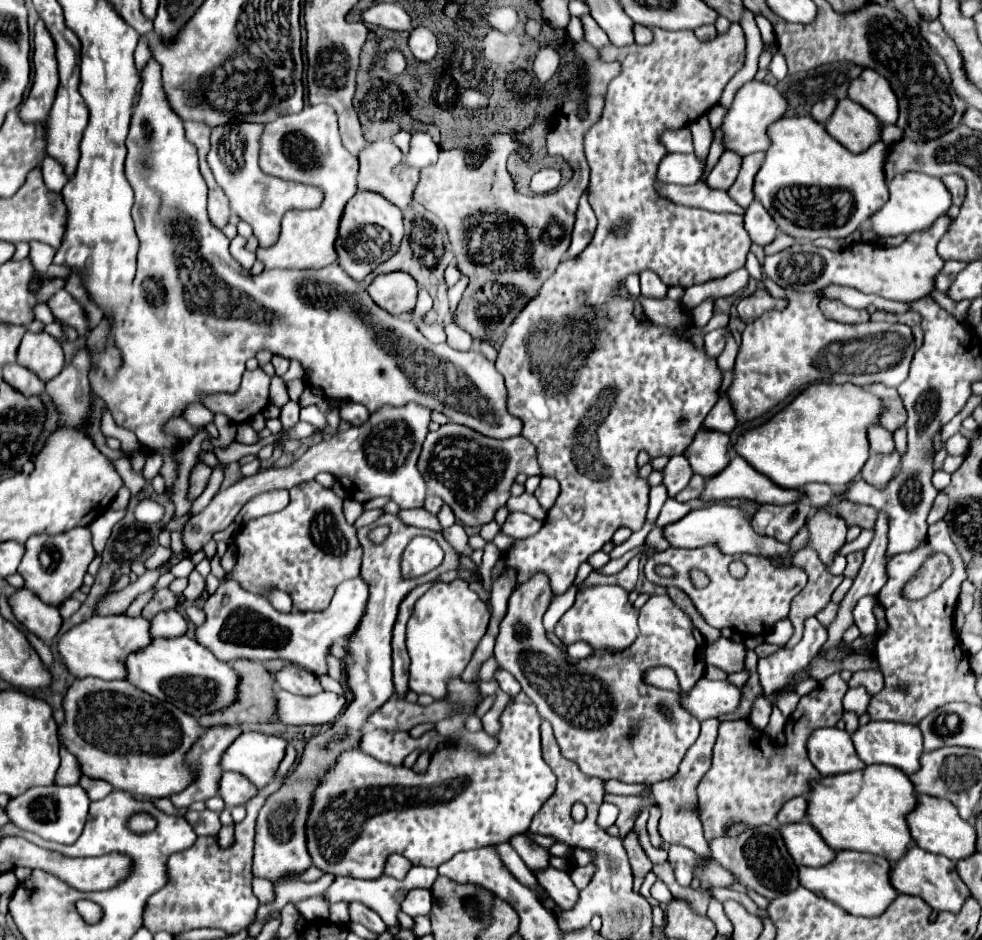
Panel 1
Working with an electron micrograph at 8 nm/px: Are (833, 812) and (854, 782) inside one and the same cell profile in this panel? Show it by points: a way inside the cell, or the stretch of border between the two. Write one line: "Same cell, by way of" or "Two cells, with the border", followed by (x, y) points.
Same cell, by way of (843, 796)

